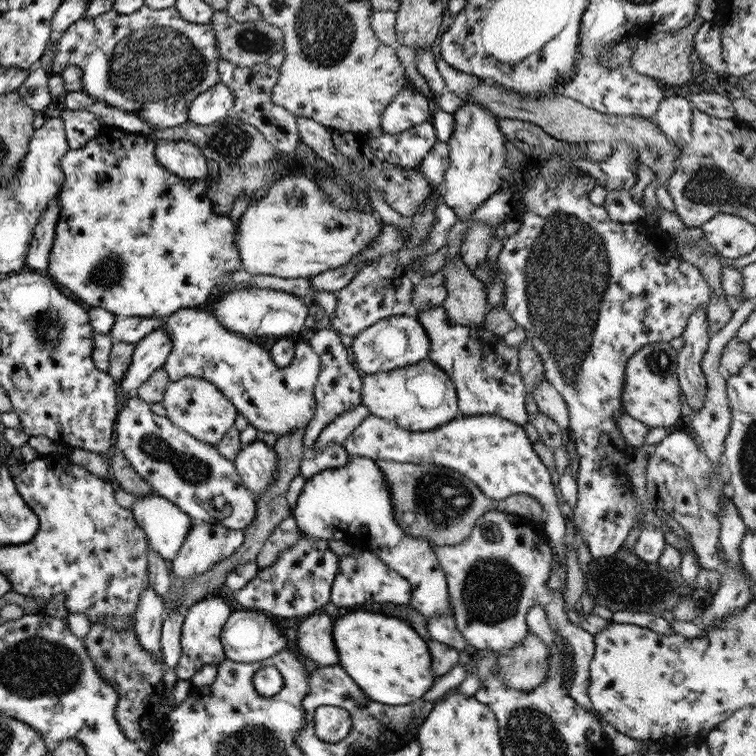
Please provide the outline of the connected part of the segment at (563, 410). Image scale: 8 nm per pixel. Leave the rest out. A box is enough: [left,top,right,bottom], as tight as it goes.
[532,382,568,429]

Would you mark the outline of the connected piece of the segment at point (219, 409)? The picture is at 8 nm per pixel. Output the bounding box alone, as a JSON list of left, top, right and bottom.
[162,376,239,445]

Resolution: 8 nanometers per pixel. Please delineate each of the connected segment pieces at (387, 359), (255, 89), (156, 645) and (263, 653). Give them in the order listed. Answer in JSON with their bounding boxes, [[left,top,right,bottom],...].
[[353,313,430,375],[217,58,301,154],[135,586,165,663],[220,610,290,662]]

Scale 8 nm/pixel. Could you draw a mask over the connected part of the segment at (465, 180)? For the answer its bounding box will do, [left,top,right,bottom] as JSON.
[439,103,506,221]

